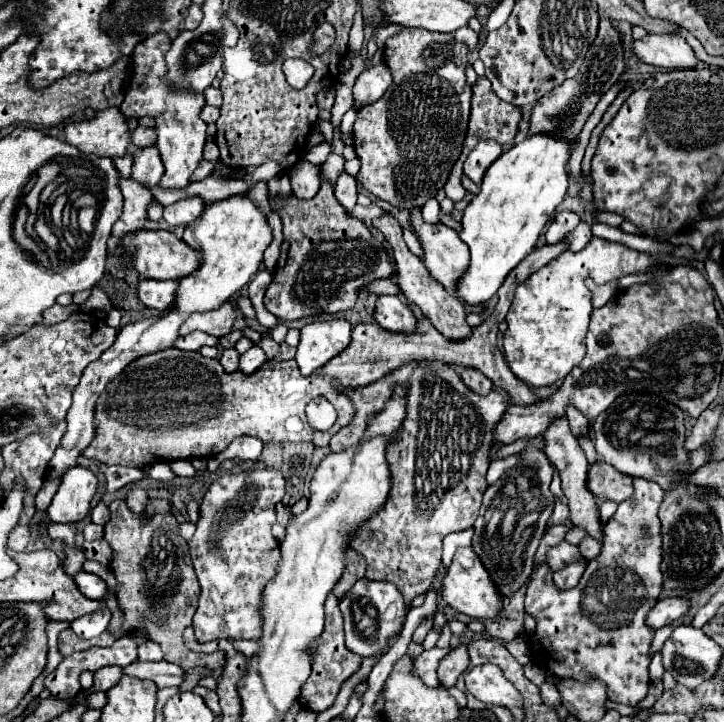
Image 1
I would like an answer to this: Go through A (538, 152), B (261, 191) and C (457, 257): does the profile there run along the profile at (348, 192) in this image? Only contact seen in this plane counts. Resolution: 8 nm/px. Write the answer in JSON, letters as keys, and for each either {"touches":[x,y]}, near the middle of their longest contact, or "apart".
{"A":"apart","B":"apart","C":"apart"}

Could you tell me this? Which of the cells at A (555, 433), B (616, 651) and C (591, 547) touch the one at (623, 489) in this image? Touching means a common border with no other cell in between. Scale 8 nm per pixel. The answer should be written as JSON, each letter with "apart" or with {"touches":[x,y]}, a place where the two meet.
{"A":{"touches":[587,485]},"B":{"touches":[632,494]},"C":"apart"}

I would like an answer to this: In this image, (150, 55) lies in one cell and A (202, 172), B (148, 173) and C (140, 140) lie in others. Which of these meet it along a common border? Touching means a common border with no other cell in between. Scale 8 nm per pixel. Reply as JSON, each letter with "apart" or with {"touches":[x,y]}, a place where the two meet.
{"A":{"touches":[194,170]},"B":{"touches":[162,162]},"C":{"touches":[156,135]}}

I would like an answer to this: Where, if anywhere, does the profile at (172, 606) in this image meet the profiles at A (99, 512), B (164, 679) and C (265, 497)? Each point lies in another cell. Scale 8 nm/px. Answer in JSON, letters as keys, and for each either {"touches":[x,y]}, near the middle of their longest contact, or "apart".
{"A":{"touches":[109,517]},"B":{"touches":[175,664]},"C":{"touches":[197,580]}}

